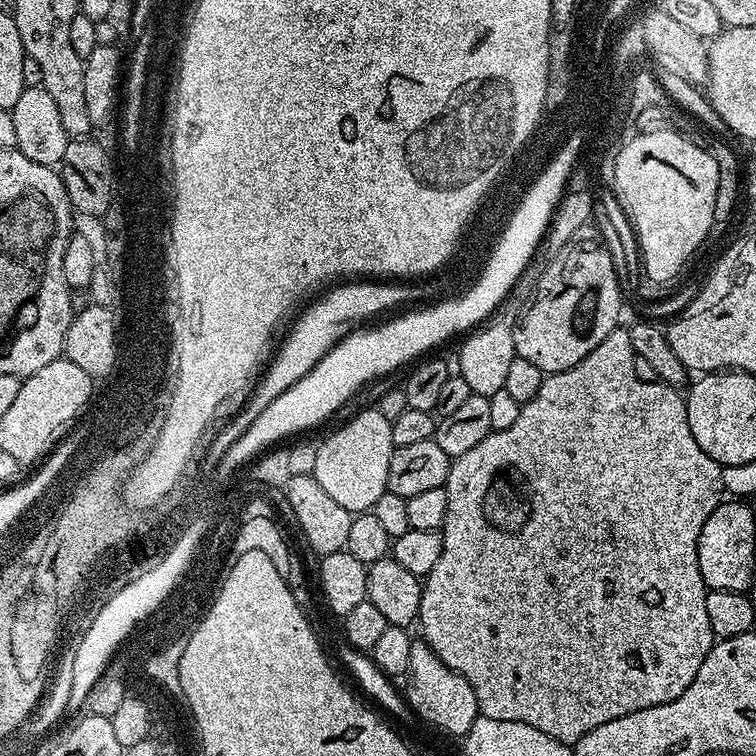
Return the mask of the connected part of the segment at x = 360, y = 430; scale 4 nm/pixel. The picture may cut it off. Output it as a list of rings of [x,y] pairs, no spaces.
[[[361,410],[347,423],[341,423],[337,432],[332,432],[320,444],[320,449],[314,452],[314,459],[310,464],[311,475],[316,477],[318,486],[338,502],[338,506],[346,506],[346,510],[353,514],[367,512],[376,505],[378,498],[388,491],[386,470],[390,470],[392,457],[392,422],[384,420],[379,410]]]

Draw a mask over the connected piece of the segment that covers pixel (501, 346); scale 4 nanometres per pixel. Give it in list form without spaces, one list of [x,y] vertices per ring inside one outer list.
[[[505,298],[487,320],[471,329],[461,339],[465,340],[460,344],[458,374],[462,378],[466,378],[466,386],[470,386],[473,396],[490,397],[495,392],[504,391],[506,374],[510,371],[510,362],[514,362],[514,358],[517,356],[514,334],[522,315],[522,304],[512,299]]]

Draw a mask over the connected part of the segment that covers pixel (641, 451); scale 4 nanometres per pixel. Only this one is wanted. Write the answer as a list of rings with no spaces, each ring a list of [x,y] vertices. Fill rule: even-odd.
[[[616,327],[610,334],[606,334],[606,338],[602,338],[602,342],[598,342],[598,346],[594,346],[594,350],[590,350],[590,354],[586,354],[586,358],[582,358],[582,362],[570,366],[570,370],[545,375],[542,386],[538,386],[538,394],[534,394],[532,400],[520,405],[518,419],[512,426],[506,426],[506,430],[489,432],[486,438],[482,438],[482,442],[478,442],[478,446],[473,446],[472,449],[466,450],[466,454],[452,460],[448,481],[443,486],[446,490],[446,518],[444,527],[439,531],[442,538],[442,552],[438,554],[438,562],[434,562],[434,568],[430,570],[430,574],[422,580],[422,602],[418,617],[419,635],[432,647],[434,654],[438,654],[438,658],[442,658],[446,666],[450,666],[450,670],[454,670],[459,676],[466,678],[466,682],[470,682],[474,690],[474,698],[480,707],[480,715],[498,718],[502,722],[526,722],[526,726],[534,726],[534,730],[542,730],[542,734],[550,734],[550,738],[569,746],[576,745],[583,736],[590,734],[590,730],[606,722],[614,722],[614,718],[622,718],[626,714],[634,714],[650,706],[662,706],[678,698],[678,694],[682,694],[682,690],[686,690],[686,686],[694,682],[698,674],[698,666],[702,666],[706,654],[710,654],[714,643],[710,630],[710,618],[706,614],[706,594],[709,589],[704,587],[702,570],[698,566],[698,534],[702,534],[702,526],[706,526],[706,518],[714,514],[714,510],[722,503],[722,497],[725,495],[720,473],[722,466],[714,462],[714,458],[710,458],[710,454],[706,454],[706,450],[702,450],[698,442],[694,442],[694,434],[690,434],[685,397],[681,393],[679,396],[676,393],[679,391],[673,385],[661,384],[657,379],[642,382],[642,378],[634,374],[636,355],[630,342],[628,328]]]

